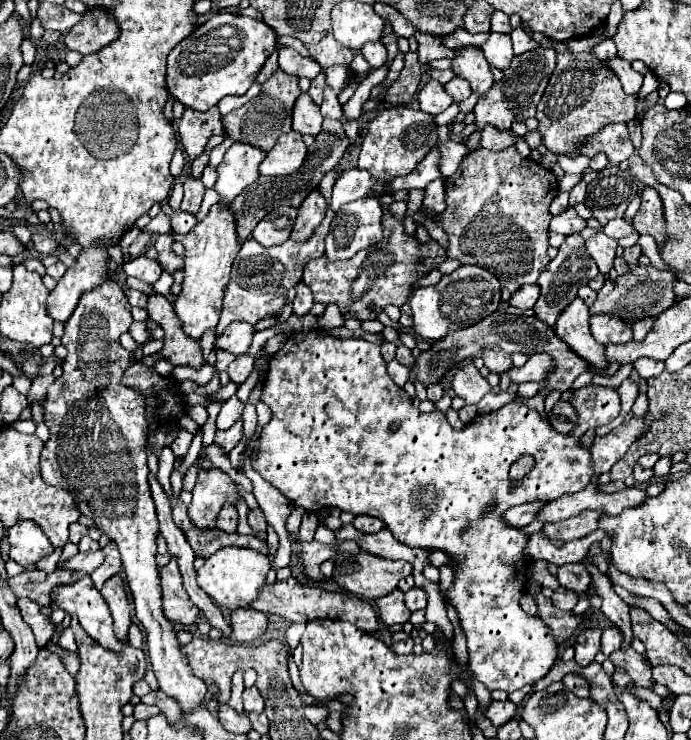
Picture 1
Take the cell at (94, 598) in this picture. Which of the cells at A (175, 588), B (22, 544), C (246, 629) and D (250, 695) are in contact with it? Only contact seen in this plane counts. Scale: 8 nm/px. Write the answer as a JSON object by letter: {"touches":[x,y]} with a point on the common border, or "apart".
{"A":"apart","B":"apart","C":"apart","D":"apart"}

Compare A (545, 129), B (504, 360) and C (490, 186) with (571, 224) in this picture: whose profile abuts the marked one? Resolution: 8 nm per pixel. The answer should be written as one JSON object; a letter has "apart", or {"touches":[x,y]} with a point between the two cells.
{"A":"apart","B":"apart","C":{"touches":[549,224]}}

